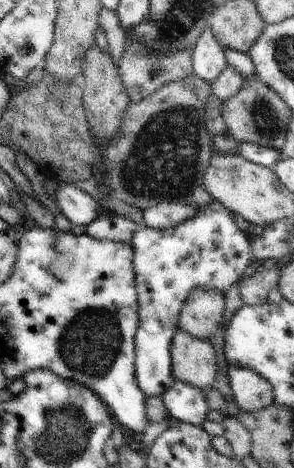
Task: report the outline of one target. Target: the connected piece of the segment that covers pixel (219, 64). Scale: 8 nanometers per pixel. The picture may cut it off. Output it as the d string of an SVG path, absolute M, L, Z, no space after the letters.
M208 24L194 46L193 73L201 80L213 84L227 64L224 49Z

